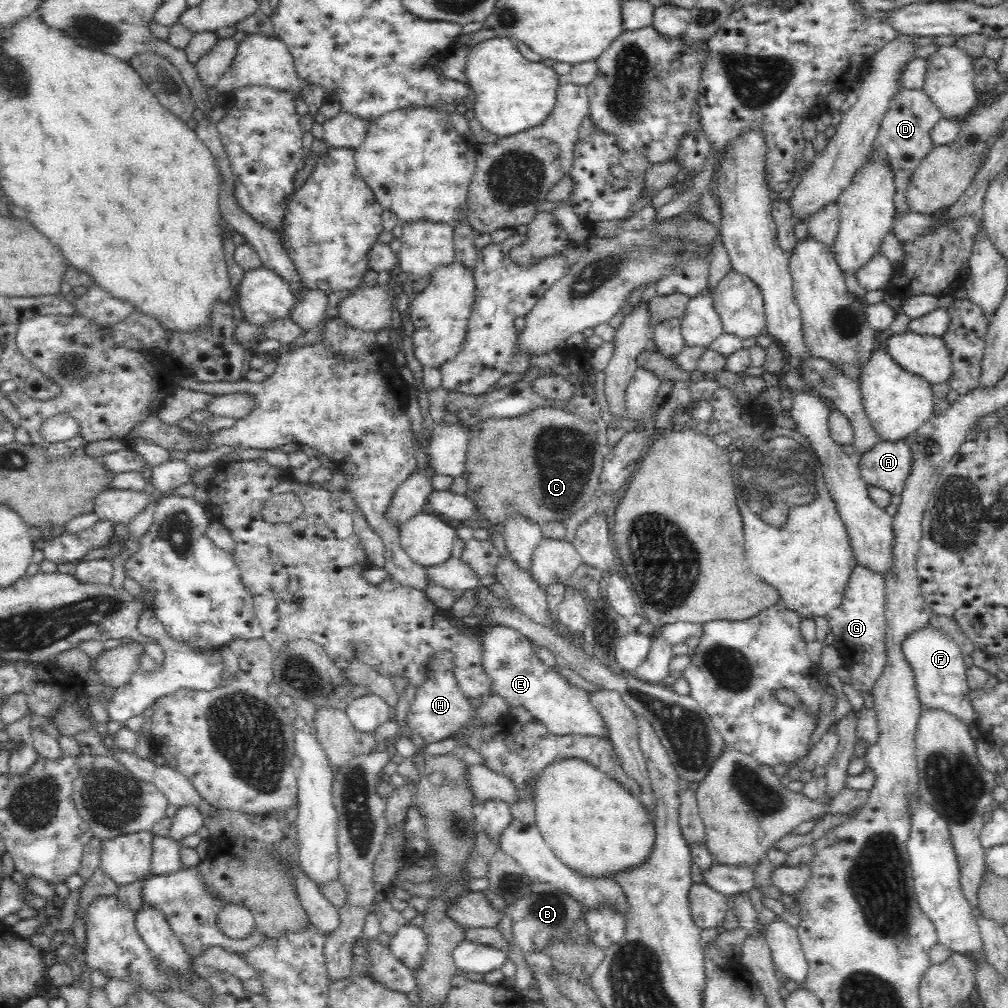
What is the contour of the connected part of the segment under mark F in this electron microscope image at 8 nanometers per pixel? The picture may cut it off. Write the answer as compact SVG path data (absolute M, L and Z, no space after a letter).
M932 624L924 626L922 630L916 630L909 634L908 638L902 642L902 651L904 658L913 670L915 685L918 692L918 698L924 708L942 709L946 713L953 714L961 720L967 727L977 727L976 709L973 708L969 699L971 689L967 685L967 667L964 663L964 655L960 645L950 637L951 635L942 628L935 628Z

